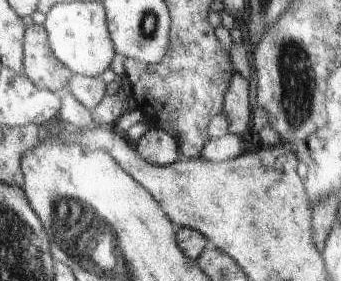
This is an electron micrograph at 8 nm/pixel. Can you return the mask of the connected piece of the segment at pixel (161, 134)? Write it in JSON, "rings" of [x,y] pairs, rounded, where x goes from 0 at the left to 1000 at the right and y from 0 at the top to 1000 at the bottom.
{"rings":[[[443,448],[393,512],[408,559],[431,580],[487,591],[531,566],[522,509],[510,484],[472,448]]]}

